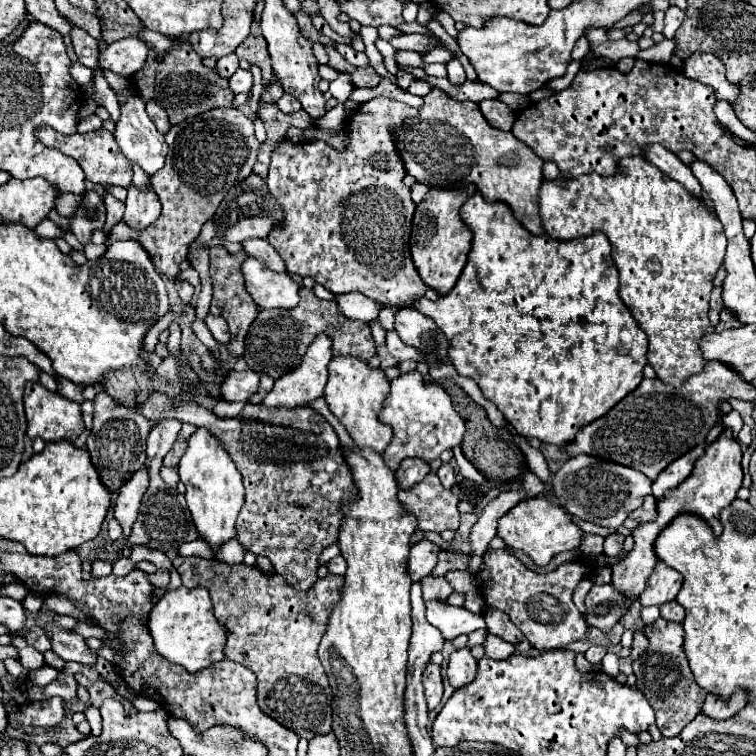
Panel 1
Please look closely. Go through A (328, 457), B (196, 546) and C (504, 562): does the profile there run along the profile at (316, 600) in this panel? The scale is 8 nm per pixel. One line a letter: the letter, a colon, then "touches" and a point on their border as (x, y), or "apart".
A: touches (292, 586)
B: touches (199, 556)
C: apart

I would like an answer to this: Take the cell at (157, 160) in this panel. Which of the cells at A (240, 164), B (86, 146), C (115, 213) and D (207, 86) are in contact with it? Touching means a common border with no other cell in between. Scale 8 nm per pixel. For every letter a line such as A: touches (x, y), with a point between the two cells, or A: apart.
A: touches (165, 156)
B: touches (120, 150)
C: apart
D: touches (137, 91)

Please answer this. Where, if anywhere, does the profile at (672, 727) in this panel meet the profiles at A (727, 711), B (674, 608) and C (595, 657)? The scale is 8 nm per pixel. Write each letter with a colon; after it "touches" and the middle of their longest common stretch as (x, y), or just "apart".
A: touches (703, 703)
B: touches (670, 620)
C: apart

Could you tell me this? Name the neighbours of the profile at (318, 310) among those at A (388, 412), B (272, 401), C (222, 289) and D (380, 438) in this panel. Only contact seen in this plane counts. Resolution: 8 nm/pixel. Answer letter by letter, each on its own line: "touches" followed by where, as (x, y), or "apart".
A: apart
B: touches (308, 350)
C: touches (247, 331)
D: touches (351, 356)

